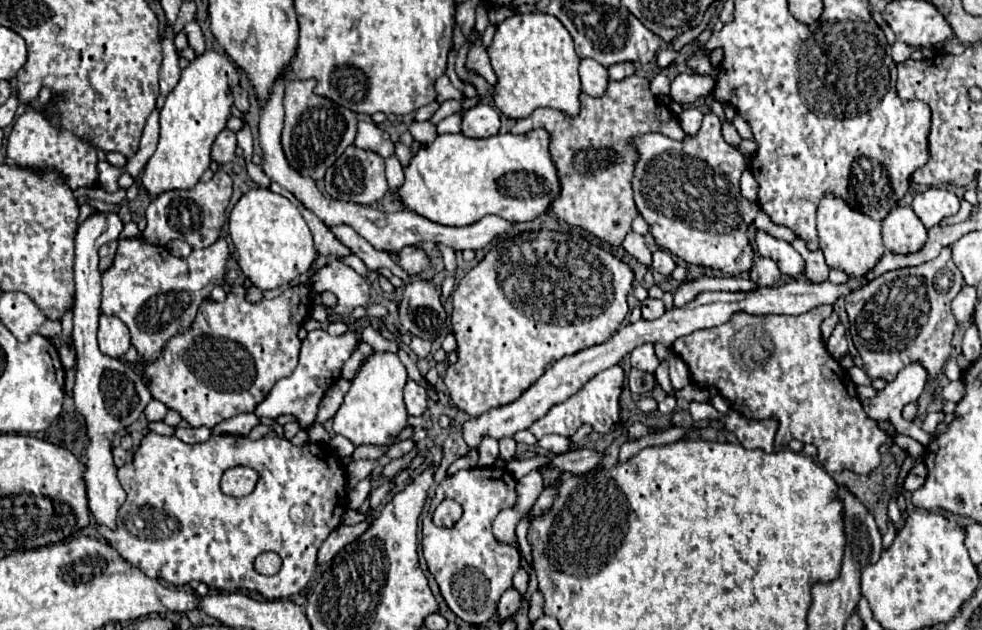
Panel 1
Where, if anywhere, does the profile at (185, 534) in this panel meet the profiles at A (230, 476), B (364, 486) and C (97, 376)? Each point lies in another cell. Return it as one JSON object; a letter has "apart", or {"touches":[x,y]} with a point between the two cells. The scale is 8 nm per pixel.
{"A":{"touches":[238,466]},"B":{"touches":[347,498]},"C":{"touches":[116,515]}}

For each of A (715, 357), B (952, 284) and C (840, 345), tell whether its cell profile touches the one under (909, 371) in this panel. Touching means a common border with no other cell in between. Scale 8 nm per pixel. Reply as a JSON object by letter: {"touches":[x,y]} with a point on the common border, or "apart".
{"A":{"touches":[866,413]},"B":{"touches":[911,363]},"C":"apart"}

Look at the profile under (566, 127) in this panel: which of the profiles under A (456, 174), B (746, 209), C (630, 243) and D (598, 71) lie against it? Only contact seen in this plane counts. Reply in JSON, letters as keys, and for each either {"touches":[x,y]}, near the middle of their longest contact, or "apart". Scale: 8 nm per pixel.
{"A":{"touches":[550,158]},"B":{"touches":[636,159]},"C":{"touches":[624,238]},"D":{"touches":[599,95]}}

